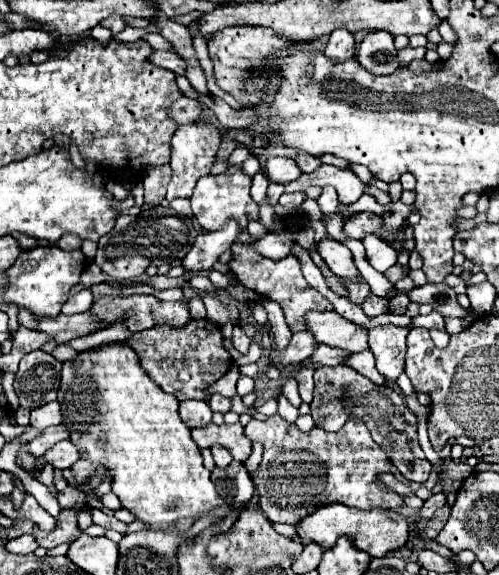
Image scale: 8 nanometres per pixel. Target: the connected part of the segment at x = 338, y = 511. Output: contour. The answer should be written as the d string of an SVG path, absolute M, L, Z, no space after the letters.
M345 504L321 506L315 512L311 512L309 516L305 516L303 520L299 520L299 524L295 524L295 528L299 534L299 542L305 546L319 544L323 550L329 550L337 544L337 538L347 536L355 544L355 548L367 552L371 558L383 558L389 552L401 548L409 536L407 520L401 514L381 510L381 508L375 508L375 510L347 508Z

